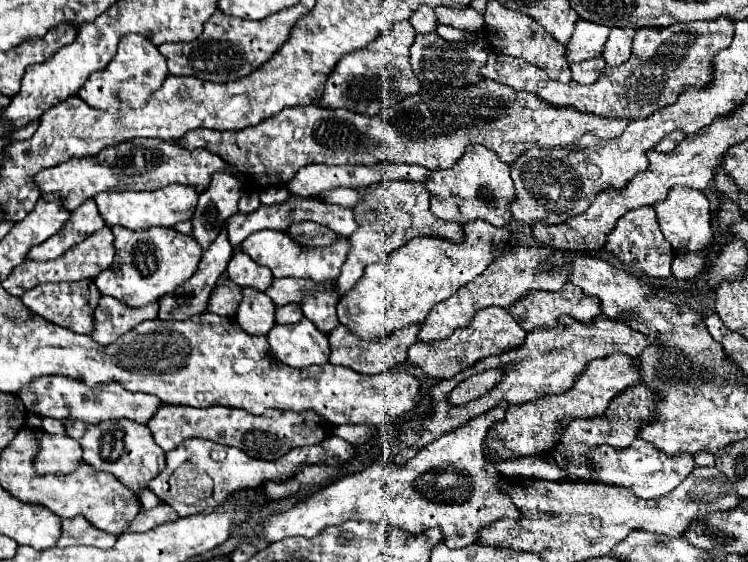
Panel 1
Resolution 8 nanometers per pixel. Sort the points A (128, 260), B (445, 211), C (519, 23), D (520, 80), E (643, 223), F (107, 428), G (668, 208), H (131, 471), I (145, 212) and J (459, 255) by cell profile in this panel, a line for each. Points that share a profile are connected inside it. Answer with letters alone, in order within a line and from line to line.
A
B
C
D
E
F H
G
I
J

